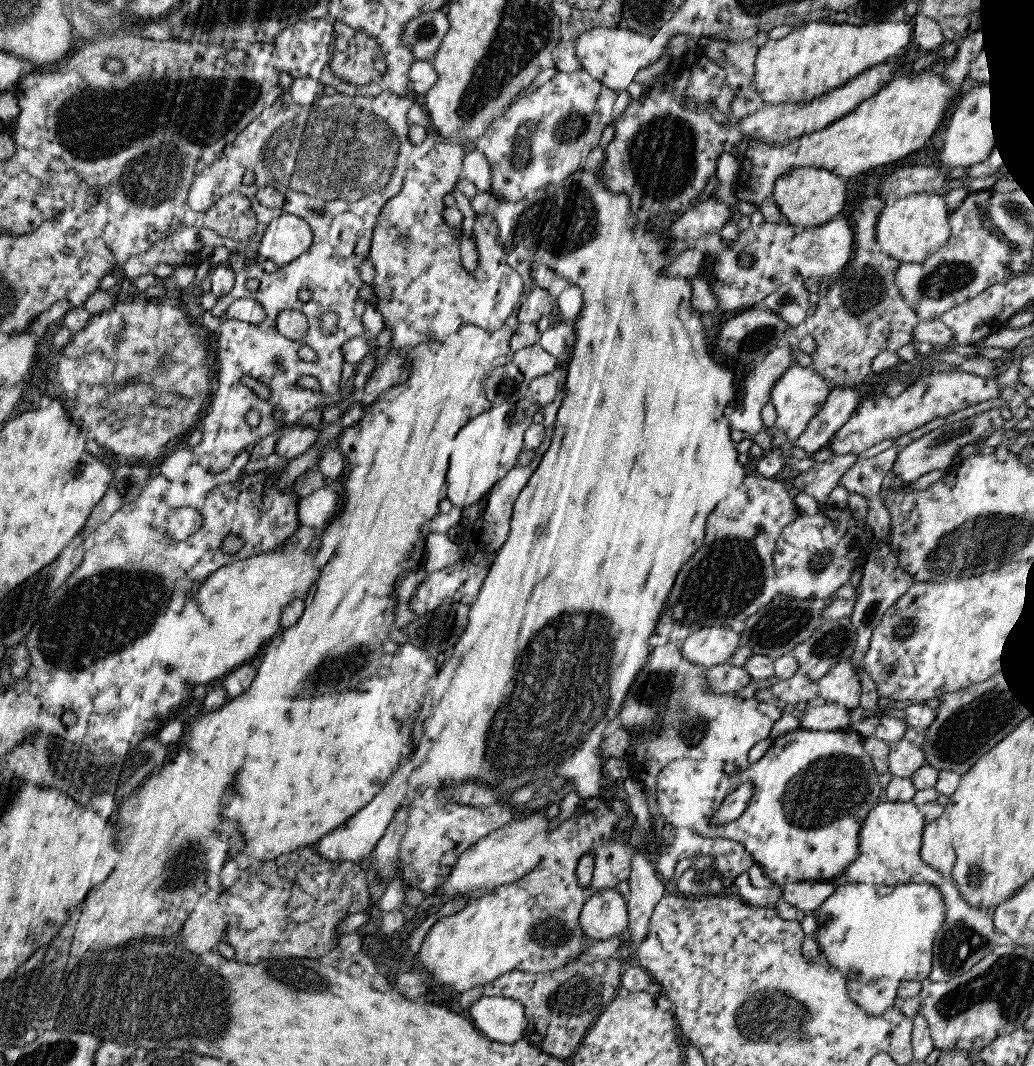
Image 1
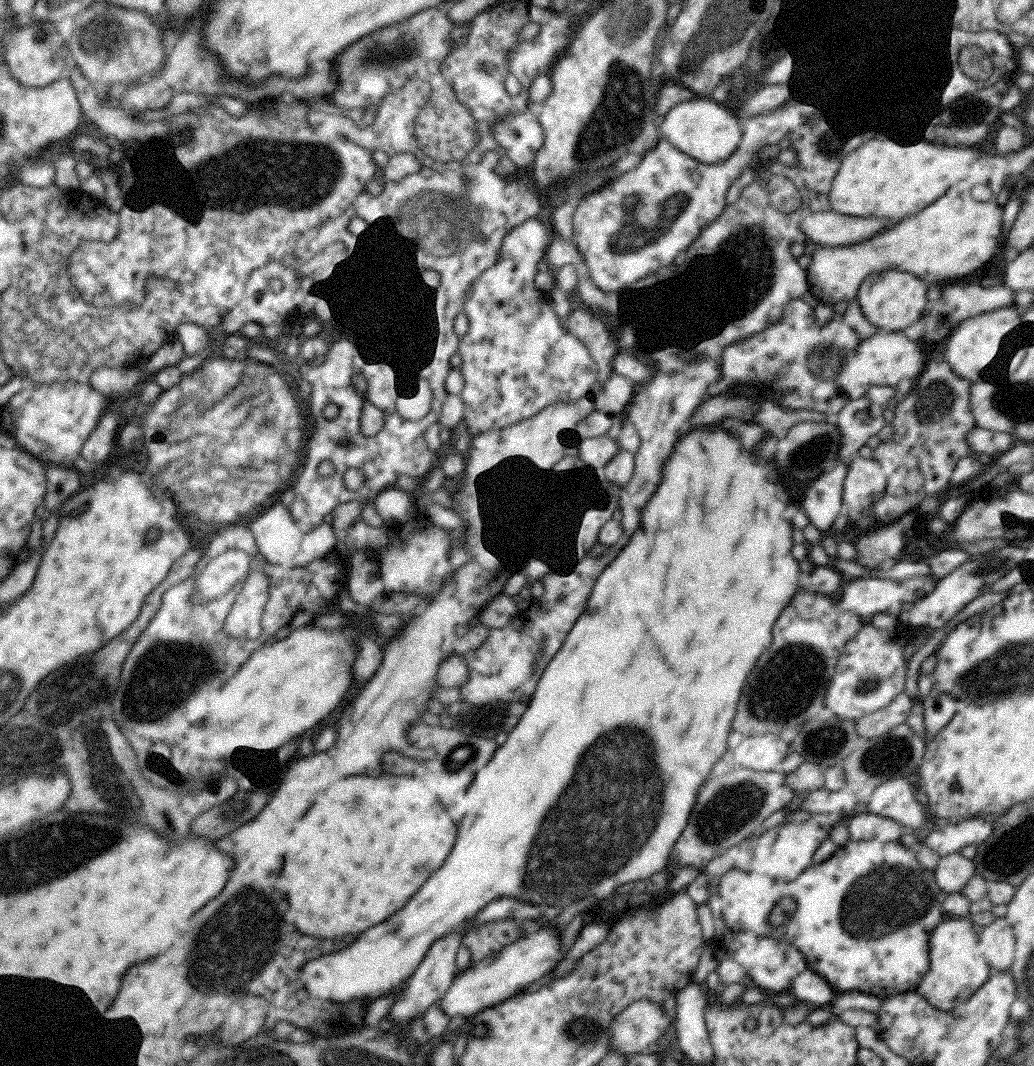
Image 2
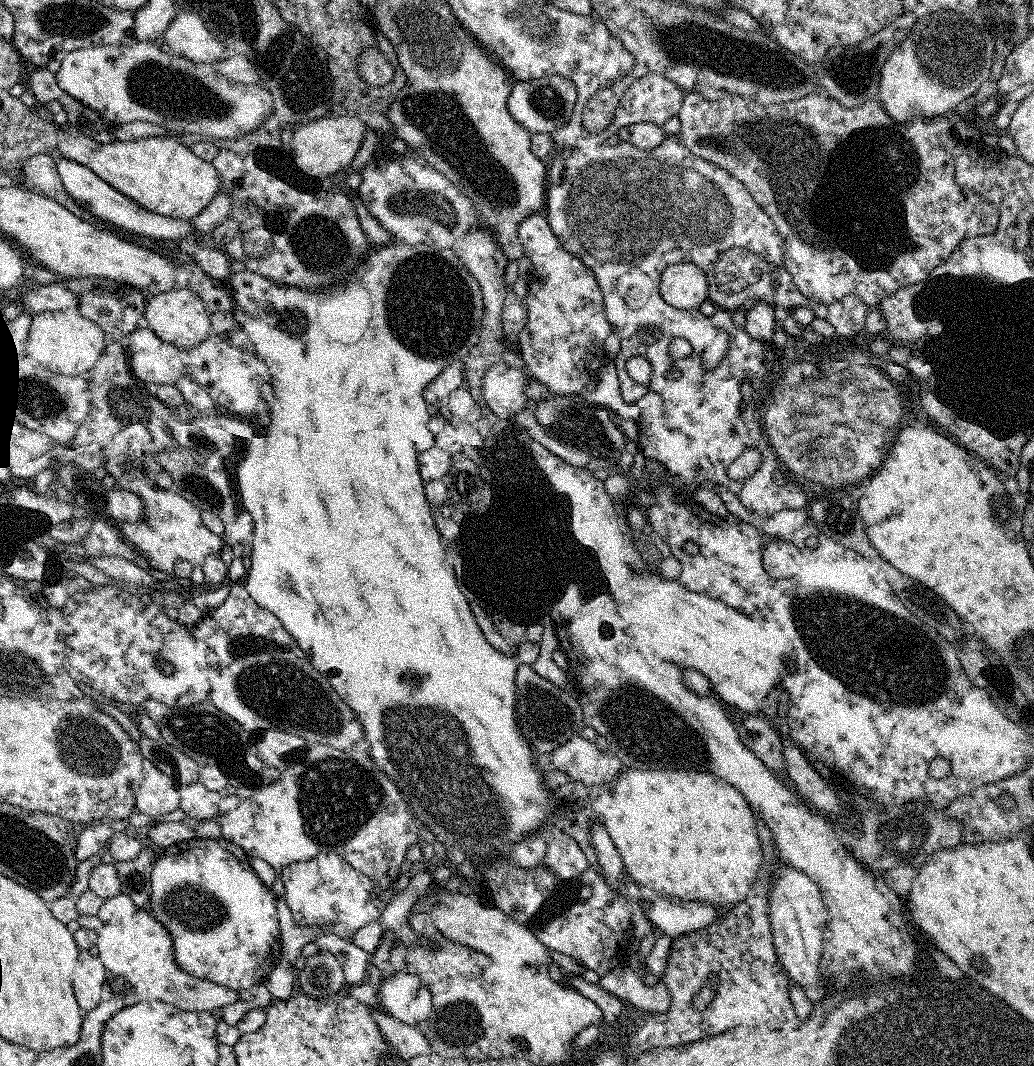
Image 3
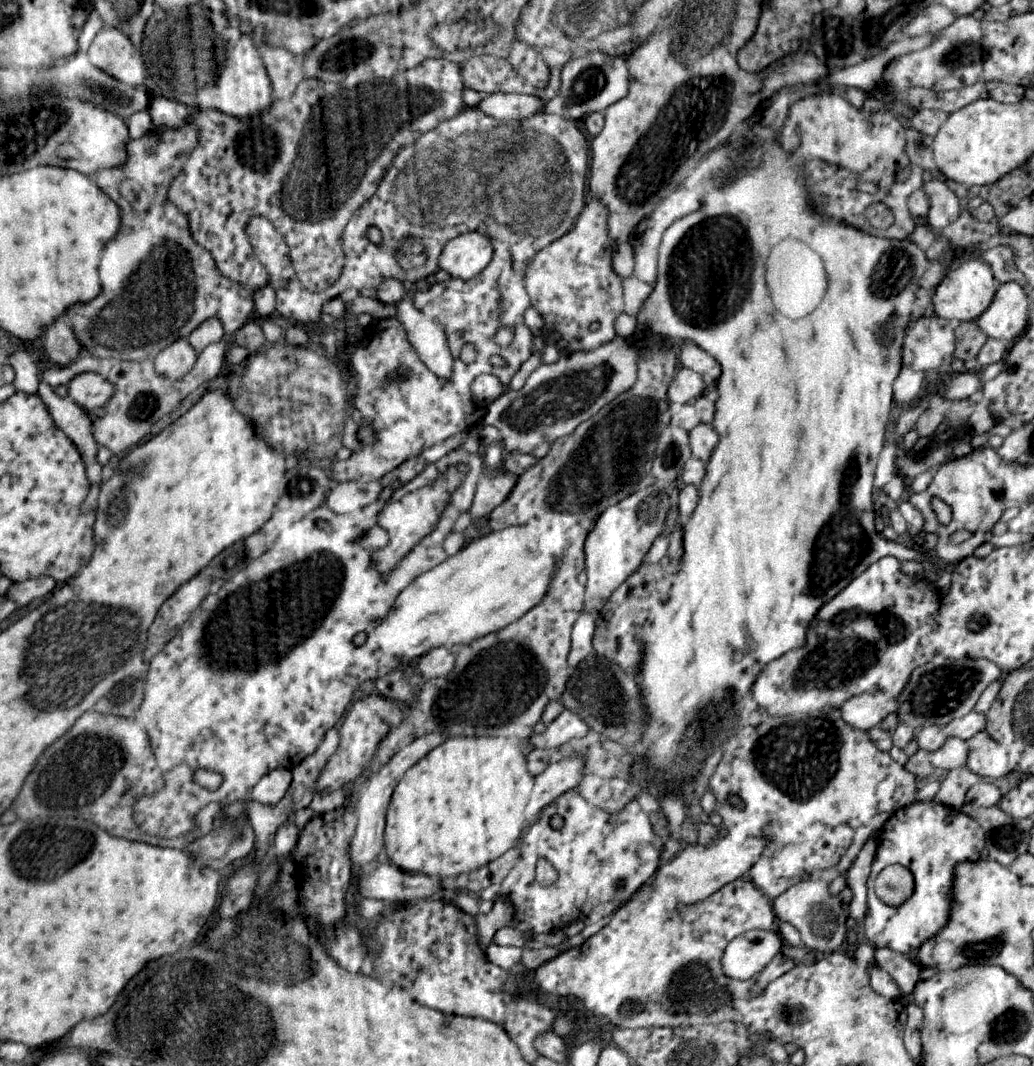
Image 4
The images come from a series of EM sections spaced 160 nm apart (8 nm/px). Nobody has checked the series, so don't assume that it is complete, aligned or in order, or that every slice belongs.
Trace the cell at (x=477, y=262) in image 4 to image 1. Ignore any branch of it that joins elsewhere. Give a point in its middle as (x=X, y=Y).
(x=286, y=238)

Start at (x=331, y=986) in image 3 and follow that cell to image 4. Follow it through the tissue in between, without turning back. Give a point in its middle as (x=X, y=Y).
(x=820, y=917)

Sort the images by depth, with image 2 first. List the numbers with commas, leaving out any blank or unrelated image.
2, 1, 3, 4

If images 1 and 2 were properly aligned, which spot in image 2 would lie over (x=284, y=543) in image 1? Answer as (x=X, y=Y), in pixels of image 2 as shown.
(x=368, y=606)

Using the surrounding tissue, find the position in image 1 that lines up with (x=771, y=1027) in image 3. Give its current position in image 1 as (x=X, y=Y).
(x=259, y=955)

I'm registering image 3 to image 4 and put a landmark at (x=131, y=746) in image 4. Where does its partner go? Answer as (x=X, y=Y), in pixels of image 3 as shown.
(x=999, y=761)

